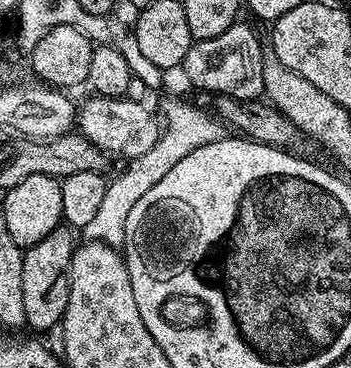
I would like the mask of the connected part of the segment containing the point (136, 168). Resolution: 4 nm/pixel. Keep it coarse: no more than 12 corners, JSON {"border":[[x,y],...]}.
{"border":[[164,100],[156,145],[107,182],[87,240],[121,248],[136,201],[188,153],[228,135],[217,114]]}

